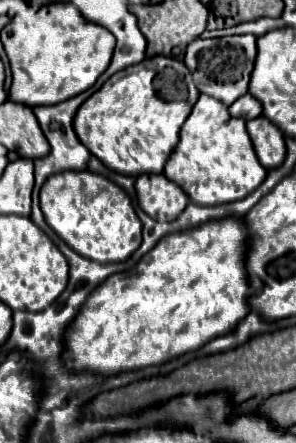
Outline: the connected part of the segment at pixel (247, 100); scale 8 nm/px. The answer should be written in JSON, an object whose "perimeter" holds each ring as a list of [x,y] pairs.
{"perimeter":[[[244,94],[230,106],[230,114],[244,120],[252,120],[262,114],[262,104],[252,94]]]}

